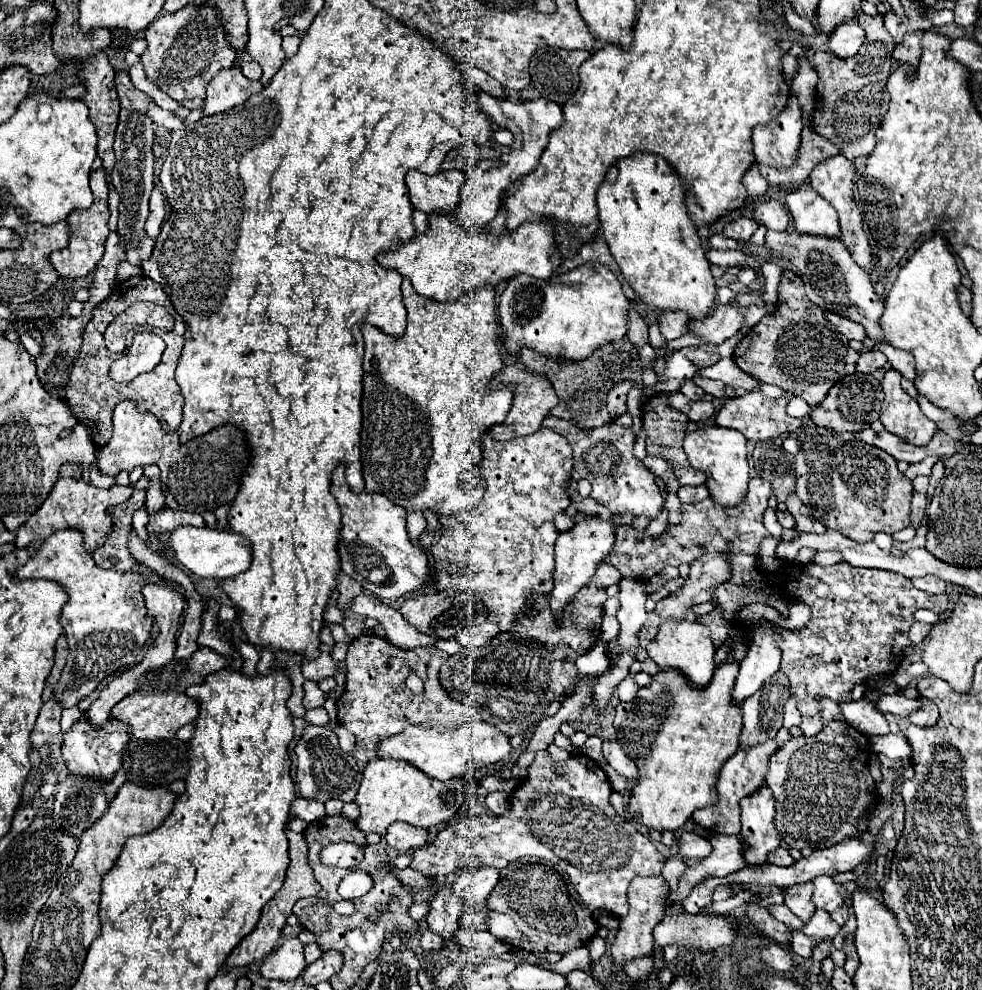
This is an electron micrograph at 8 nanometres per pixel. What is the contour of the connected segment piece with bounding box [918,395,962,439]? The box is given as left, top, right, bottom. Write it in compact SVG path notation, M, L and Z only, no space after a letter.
M918 395L918 405L920 405L922 413L924 413L930 421L934 421L934 423L938 425L940 431L948 433L952 439L958 439L958 437L960 437L962 425L950 415L950 411L942 411L940 407L936 409L928 399L922 399L922 395Z

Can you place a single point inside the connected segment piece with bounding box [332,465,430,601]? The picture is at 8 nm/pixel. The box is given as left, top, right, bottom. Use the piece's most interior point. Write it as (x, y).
(375, 550)

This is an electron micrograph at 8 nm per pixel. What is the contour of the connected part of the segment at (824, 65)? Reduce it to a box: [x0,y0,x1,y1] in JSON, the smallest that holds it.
[812,13,894,159]

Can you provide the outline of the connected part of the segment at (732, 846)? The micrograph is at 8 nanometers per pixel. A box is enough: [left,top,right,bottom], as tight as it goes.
[666,835,746,917]

